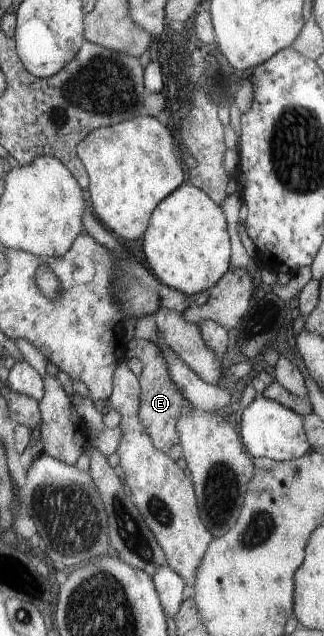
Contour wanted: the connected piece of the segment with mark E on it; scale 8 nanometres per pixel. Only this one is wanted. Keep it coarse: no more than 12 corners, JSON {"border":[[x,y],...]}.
{"border":[[153,342],[125,344],[137,357],[137,417],[153,447],[178,443],[177,418],[191,405],[174,386]]}

